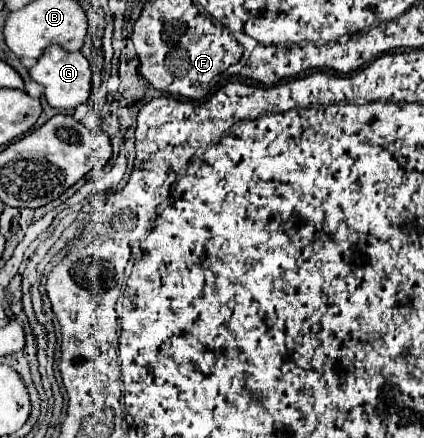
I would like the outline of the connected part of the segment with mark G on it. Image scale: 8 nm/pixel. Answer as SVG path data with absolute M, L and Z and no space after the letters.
M49 45L43 51L43 55L39 57L39 61L29 69L29 75L33 81L37 81L39 85L45 87L45 99L51 107L75 109L77 105L81 105L89 99L91 69L89 69L87 57L81 51L71 53L67 49L61 49L61 45Z

